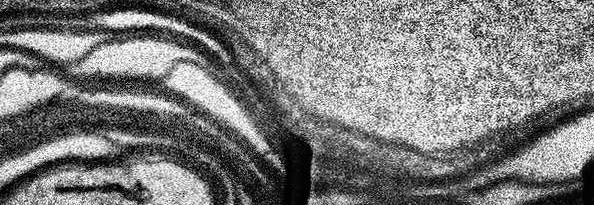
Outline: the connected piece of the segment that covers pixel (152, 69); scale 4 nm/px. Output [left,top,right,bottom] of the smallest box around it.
[67,33,210,81]

